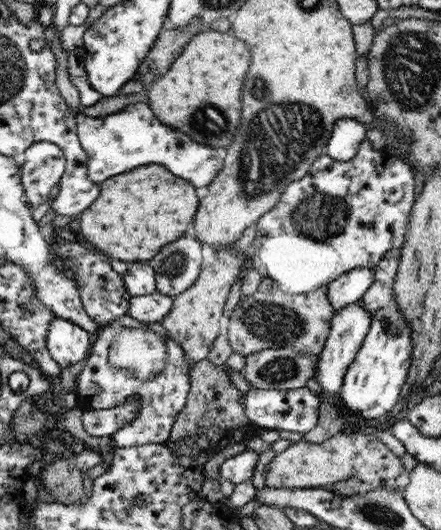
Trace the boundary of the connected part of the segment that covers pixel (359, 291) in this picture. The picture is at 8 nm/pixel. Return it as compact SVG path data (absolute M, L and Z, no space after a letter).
M357 267L341 273L327 287L327 297L336 312L361 301L367 289L375 282L373 269Z

